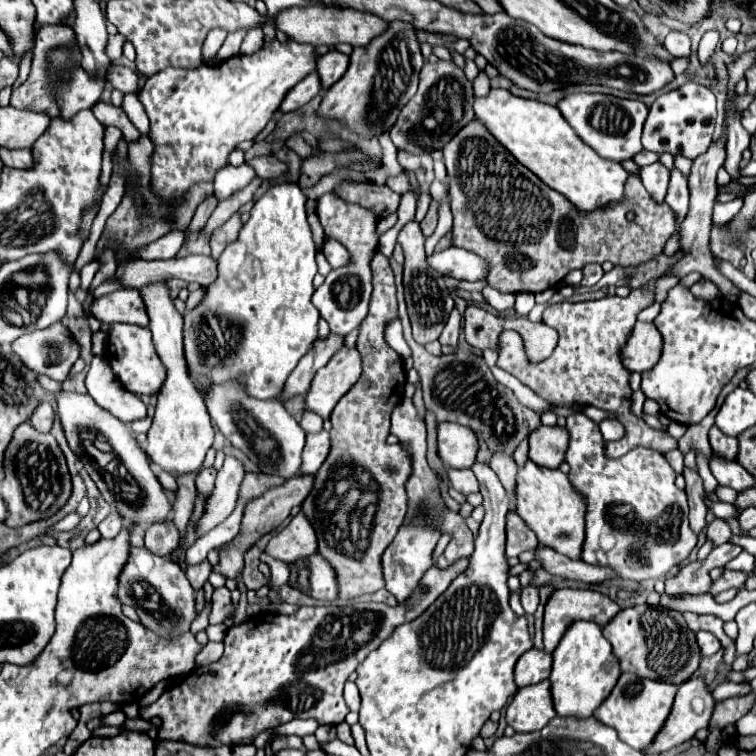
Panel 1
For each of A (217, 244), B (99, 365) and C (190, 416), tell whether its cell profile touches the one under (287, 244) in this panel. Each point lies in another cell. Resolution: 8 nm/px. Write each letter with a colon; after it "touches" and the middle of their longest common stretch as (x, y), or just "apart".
A: touches (231, 241)
B: apart
C: touches (186, 360)

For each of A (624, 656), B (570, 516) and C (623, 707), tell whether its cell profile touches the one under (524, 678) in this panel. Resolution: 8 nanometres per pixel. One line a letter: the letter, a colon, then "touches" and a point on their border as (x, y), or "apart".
A: apart
B: apart
C: apart

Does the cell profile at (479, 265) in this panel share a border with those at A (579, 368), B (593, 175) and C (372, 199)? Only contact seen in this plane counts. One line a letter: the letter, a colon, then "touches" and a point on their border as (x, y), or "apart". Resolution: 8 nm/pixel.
A: apart
B: apart
C: apart

